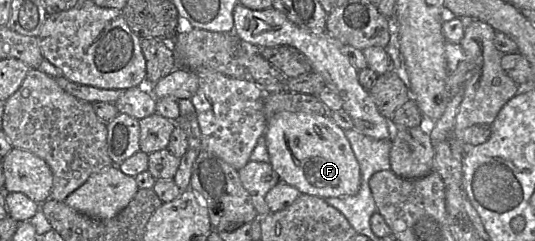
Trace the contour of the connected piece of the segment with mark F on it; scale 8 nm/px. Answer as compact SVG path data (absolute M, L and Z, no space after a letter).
M280 112L268 120L264 137L269 152L270 164L278 174L280 181L294 186L301 194L330 198L353 196L359 191L361 185L359 163L344 130L329 115Z

